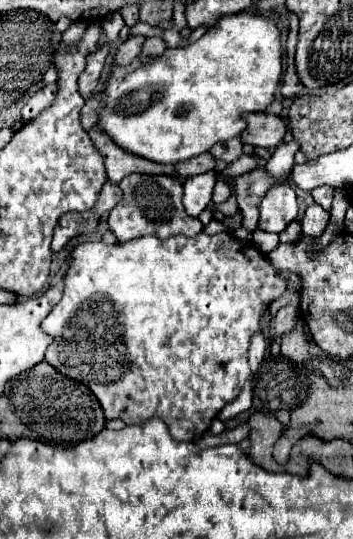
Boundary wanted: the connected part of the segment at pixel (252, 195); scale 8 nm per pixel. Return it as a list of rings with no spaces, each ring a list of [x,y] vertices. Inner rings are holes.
[[[254,169],[246,175],[240,177],[232,177],[232,179],[224,179],[226,183],[234,183],[236,185],[236,199],[238,199],[238,207],[244,215],[242,219],[242,227],[252,233],[258,227],[258,203],[260,203],[260,195],[264,195],[264,191],[268,191],[268,187],[272,185],[272,179],[268,179],[264,169]]]

